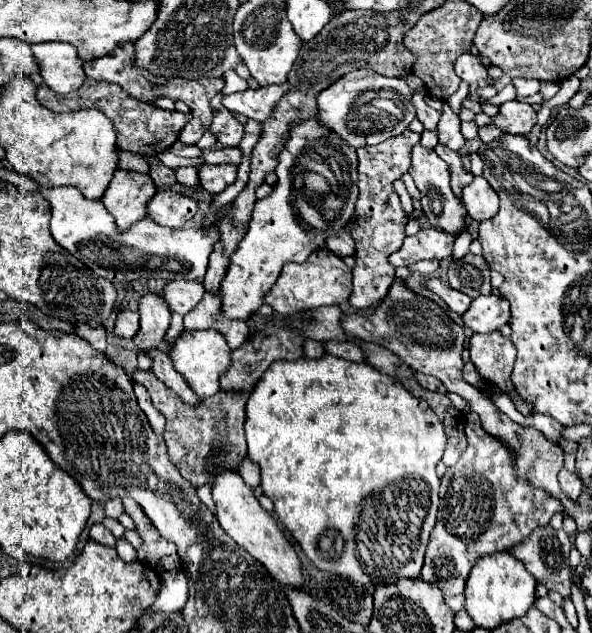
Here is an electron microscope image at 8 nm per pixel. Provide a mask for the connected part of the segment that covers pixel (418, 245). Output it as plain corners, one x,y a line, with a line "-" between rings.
423,228
415,236
405,238
403,246
389,256
391,266
411,266
419,260
443,260
453,252
453,234
445,234
445,230

